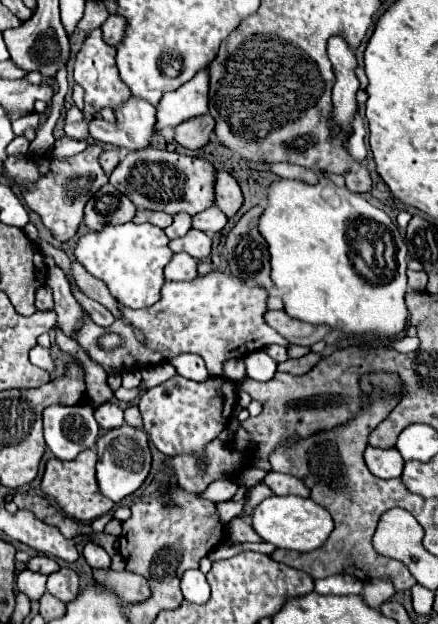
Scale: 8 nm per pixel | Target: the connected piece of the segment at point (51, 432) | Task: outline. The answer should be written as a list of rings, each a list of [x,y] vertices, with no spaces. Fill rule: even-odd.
[[[91,404],[51,406],[43,412],[43,428],[45,428],[45,442],[59,460],[75,460],[83,450],[93,448],[99,436],[99,424],[93,418]]]

